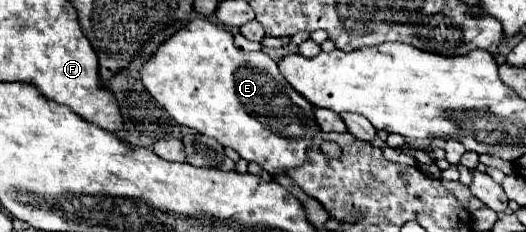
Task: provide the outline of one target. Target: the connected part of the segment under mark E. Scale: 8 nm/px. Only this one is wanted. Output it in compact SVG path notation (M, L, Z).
M204 17L192 19L184 29L168 39L140 69L140 77L146 91L168 111L168 115L178 125L186 125L206 137L212 137L222 147L232 147L240 153L242 159L256 161L274 177L288 169L304 165L308 151L312 149L312 139L322 133L314 117L314 105L296 93L284 81L284 77L280 77L274 59L262 51L240 53L234 47L232 33L210 23Z

